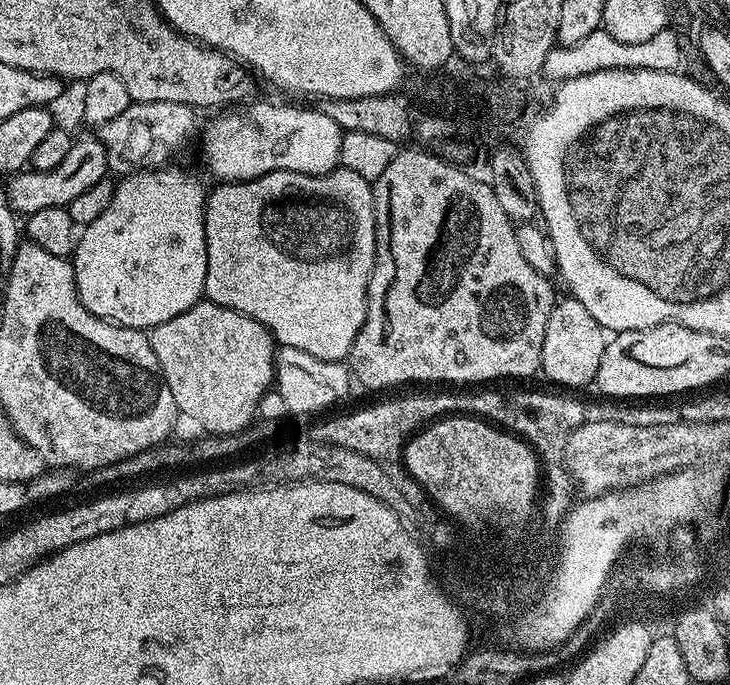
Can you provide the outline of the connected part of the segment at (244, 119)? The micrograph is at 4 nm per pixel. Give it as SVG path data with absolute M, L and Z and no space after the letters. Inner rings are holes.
M248 102L231 110L221 111L202 128L204 164L225 181L253 180L271 172L326 174L340 162L344 132L319 110L291 108L288 104L256 104Z

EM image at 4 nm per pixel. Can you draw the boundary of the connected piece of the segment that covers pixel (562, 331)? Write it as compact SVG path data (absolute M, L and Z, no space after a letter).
M575 298L557 299L550 310L550 322L546 322L546 338L542 338L540 372L548 375L561 389L584 388L600 375L602 354L606 343L606 330Z

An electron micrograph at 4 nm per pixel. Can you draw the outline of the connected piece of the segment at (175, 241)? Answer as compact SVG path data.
M173 166L137 170L112 190L112 201L94 222L83 225L70 257L78 298L90 314L127 328L151 330L199 304L206 282L206 188L196 176Z

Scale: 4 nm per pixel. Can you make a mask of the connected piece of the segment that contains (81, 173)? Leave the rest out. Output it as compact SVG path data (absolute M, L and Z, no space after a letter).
M98 138L92 140L73 139L70 151L66 153L66 158L54 166L54 170L37 172L35 170L21 170L7 181L8 205L13 212L21 217L32 216L38 210L50 210L51 208L67 208L78 194L90 190L94 182L105 179L109 175L108 152L102 146Z

